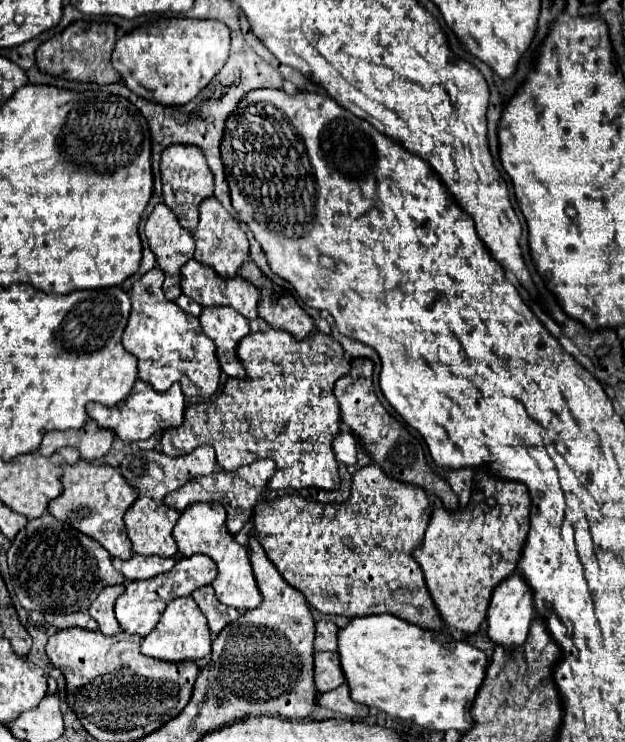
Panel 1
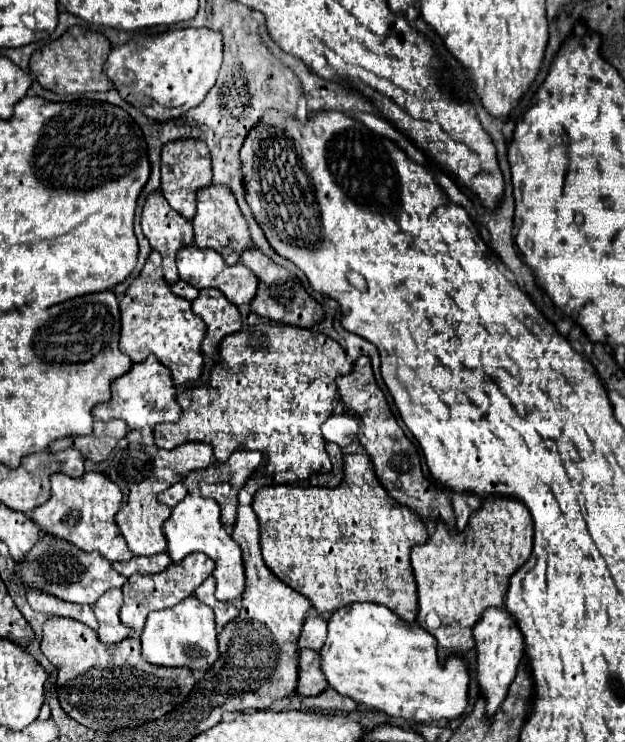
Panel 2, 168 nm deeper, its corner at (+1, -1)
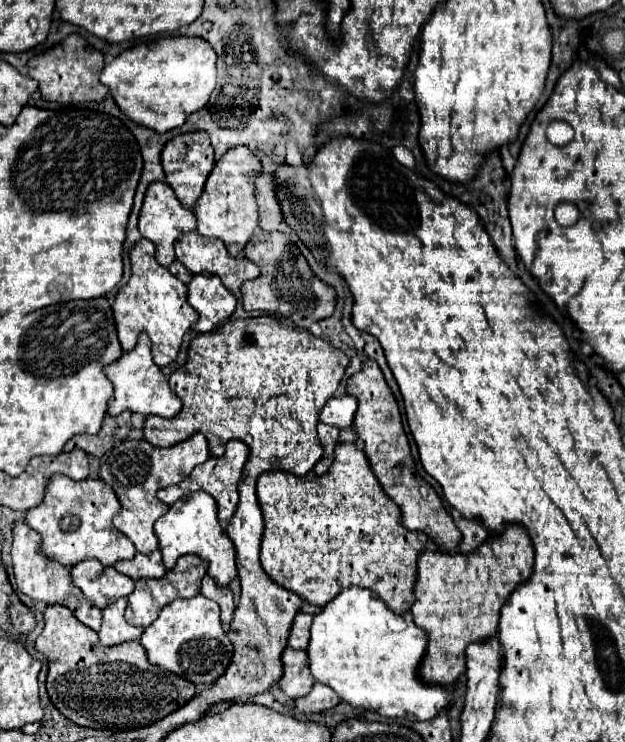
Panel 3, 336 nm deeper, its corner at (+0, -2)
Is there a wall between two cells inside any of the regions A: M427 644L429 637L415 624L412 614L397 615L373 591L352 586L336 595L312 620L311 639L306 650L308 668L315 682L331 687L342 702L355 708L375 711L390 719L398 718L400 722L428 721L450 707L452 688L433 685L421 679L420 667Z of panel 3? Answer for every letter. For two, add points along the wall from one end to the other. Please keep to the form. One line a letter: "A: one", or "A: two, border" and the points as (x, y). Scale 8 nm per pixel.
A: one

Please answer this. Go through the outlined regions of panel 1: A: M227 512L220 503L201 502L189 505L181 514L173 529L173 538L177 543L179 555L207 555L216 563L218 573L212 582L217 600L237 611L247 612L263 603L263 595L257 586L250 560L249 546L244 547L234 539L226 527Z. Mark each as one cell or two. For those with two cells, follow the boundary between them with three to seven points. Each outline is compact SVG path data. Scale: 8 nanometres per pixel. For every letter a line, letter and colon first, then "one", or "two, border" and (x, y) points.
A: one

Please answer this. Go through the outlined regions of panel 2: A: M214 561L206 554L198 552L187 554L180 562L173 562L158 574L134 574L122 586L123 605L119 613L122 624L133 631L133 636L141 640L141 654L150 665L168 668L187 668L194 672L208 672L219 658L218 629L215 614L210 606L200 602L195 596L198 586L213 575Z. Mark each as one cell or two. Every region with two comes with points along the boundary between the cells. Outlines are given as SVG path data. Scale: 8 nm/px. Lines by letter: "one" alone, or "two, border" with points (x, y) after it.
A: two, border (194, 595), (188, 595), (170, 607), (153, 610), (146, 617), (145, 624), (138, 636)

